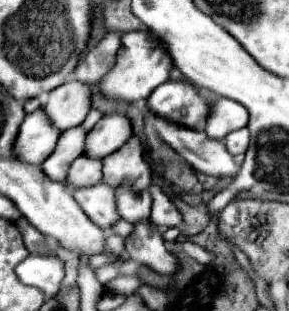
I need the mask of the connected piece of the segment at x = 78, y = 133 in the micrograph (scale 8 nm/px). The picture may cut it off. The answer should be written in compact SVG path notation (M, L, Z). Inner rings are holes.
M73 127L73 129L67 129L65 133L61 133L57 139L55 151L41 165L45 175L53 181L65 181L69 165L83 151L83 143L85 143L85 129L83 127Z

